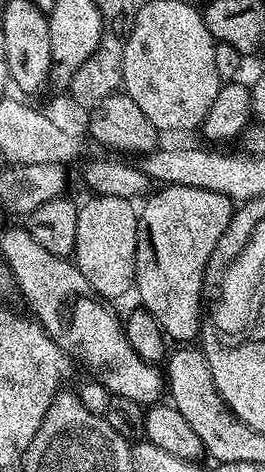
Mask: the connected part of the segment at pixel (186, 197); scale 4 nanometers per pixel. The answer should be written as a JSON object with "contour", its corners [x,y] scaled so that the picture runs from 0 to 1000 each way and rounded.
{"contour":[[[608,394],[589,407],[566,409],[543,422],[525,445],[517,464],[517,540],[509,542],[509,623],[532,629],[528,646],[600,686],[600,695],[623,708],[626,718],[668,722],[668,729],[713,729],[728,714],[758,699],[758,612],[774,606],[774,570],[804,547],[804,528],[834,513],[834,502],[864,487],[864,468],[875,472],[887,462],[887,430],[875,419],[842,415],[826,407],[781,407],[766,398],[706,398],[702,394]]]}

